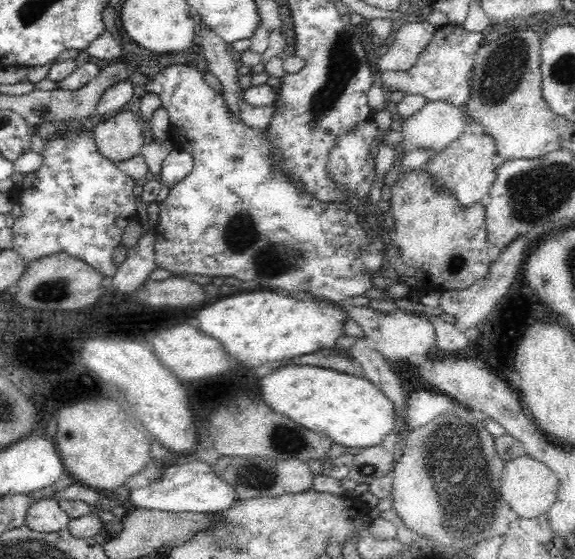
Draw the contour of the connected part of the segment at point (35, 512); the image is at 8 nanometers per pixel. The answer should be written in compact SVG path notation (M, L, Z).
M40 499L26 511L25 525L38 533L60 533L67 529L69 517L53 499Z

